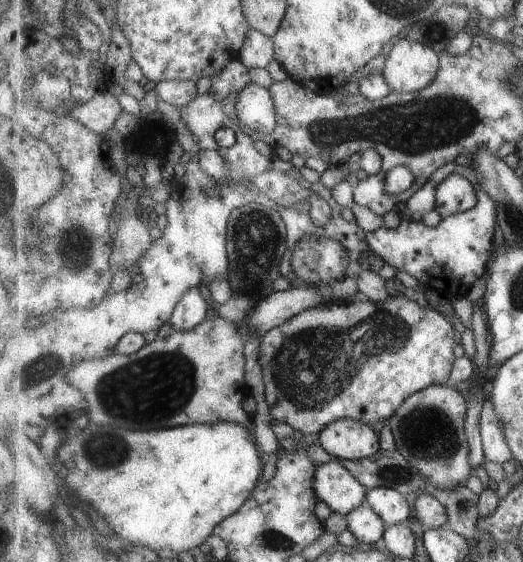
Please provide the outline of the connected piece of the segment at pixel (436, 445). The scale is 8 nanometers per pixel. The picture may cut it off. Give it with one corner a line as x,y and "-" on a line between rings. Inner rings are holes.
434,384
413,393
388,421
395,435
396,449
428,477
428,487
451,490
464,485
473,473
466,433
469,411
466,396
452,385

